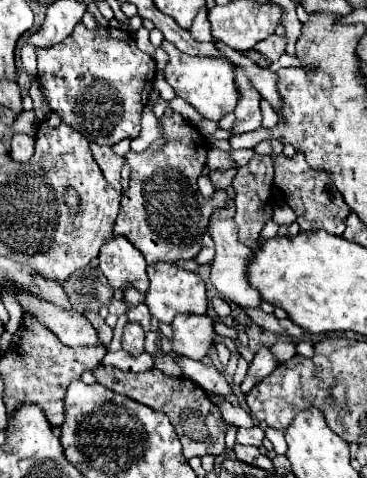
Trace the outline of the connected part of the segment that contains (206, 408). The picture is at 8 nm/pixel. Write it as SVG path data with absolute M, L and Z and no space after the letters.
M107 367L107 370L94 370L93 374L97 383L109 387L115 393L121 393L133 401L139 401L155 411L163 411L171 423L175 425L175 431L183 445L183 455L191 459L193 455L223 455L225 451L225 437L223 431L219 431L219 409L211 403L207 393L195 385L193 381L185 377L167 377L157 369L145 371L145 373L123 373L119 369Z

